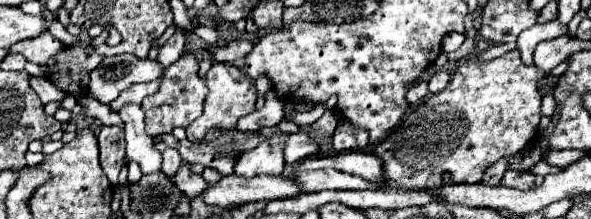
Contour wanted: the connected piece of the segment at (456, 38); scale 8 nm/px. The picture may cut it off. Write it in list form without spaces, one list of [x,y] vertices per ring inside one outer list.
[[[450,32],[442,41],[442,50],[445,53],[456,51],[464,42],[465,36],[461,33]]]

